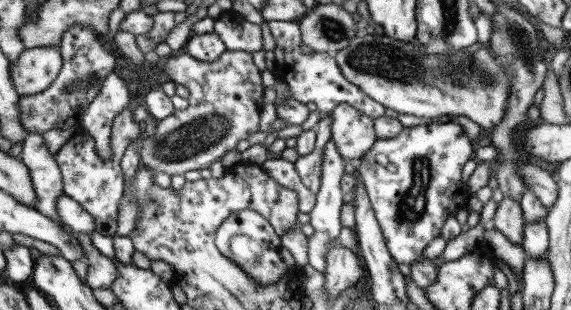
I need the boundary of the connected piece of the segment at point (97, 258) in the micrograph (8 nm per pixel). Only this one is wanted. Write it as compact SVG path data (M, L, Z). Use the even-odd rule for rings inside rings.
M74 232L80 246L86 250L86 262L89 265L86 283L92 288L111 288L119 277L118 265L114 260L100 253L94 246L92 237L85 232Z

